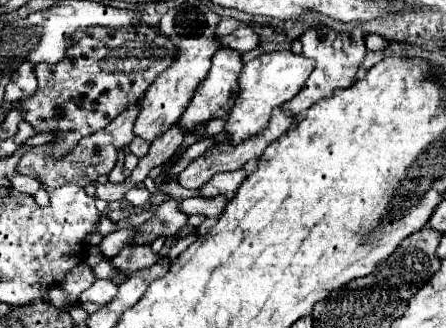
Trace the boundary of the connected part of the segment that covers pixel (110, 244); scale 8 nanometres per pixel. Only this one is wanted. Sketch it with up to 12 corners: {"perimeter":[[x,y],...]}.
{"perimeter":[[133,229],[113,231],[103,237],[99,251],[111,259],[129,245]]}

